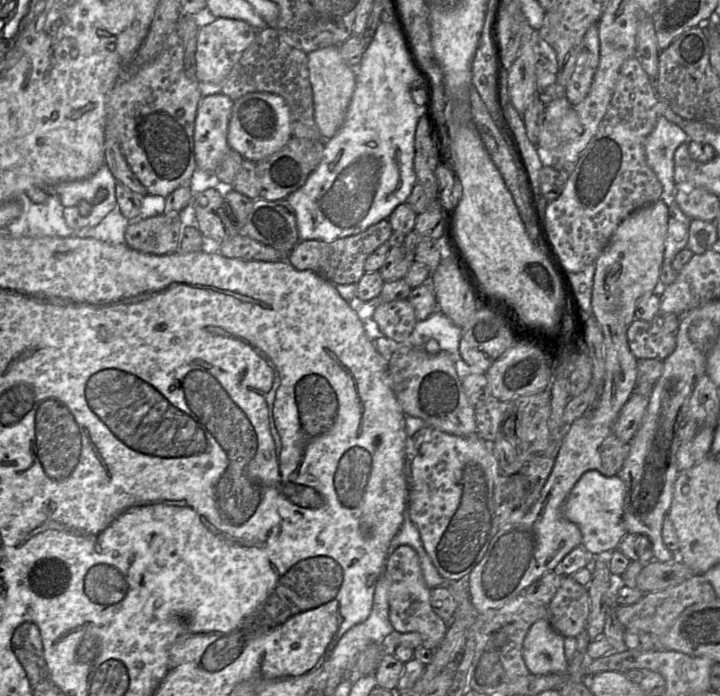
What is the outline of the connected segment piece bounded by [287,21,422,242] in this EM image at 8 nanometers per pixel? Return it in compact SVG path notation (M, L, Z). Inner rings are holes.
M380 21L359 67L354 71L356 85L341 127L331 139L325 140L322 160L305 184L287 197L295 211L300 241L333 242L364 232L370 226L387 220L398 205L407 201L417 183L414 171L415 131L422 108L413 102L411 89L418 77L393 22Z

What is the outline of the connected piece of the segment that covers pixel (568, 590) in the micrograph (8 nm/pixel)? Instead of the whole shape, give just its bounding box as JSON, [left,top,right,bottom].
[546,576,589,637]

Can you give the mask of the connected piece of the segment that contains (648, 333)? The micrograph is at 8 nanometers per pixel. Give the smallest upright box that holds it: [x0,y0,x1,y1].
[627,319,676,360]

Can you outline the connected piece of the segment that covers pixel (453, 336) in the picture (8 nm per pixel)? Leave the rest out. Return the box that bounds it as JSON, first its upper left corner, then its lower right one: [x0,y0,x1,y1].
[406,309,462,358]

